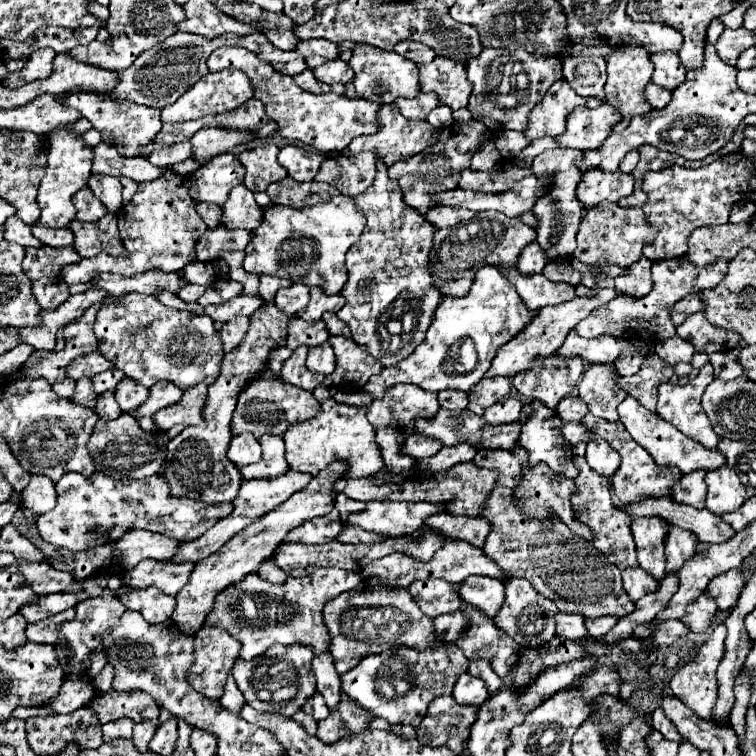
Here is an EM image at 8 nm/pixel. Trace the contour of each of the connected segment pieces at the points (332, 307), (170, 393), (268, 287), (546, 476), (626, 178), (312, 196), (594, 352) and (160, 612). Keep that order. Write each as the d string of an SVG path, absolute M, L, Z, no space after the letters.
M312 287L310 289L310 303L300 313L300 317L304 321L316 321L322 317L324 311L338 311L340 307L344 307L344 303L346 303L344 295L324 295L324 291L320 287Z
M168 381L156 383L156 385L150 389L148 399L132 413L132 417L134 417L134 419L142 419L142 417L146 417L146 415L152 415L154 411L158 411L158 409L162 409L162 407L168 407L168 405L172 405L172 403L178 403L178 401L180 401L180 395L182 395L182 391L180 391L174 383L168 383Z
M264 275L264 301L274 301L274 295L278 289L282 287L288 287L290 283L286 279L276 279L276 277L270 277L270 275Z
M516 443L516 447L512 449L512 453L522 461L522 477L518 479L518 485L514 487L514 493L512 493L512 505L522 513L522 515L528 515L530 519L538 519L538 521L546 521L546 519L552 519L552 517L558 517L562 523L566 523L572 533L576 533L578 537L584 537L586 541L592 541L594 539L594 533L592 529L586 525L586 523L580 523L572 511L572 501L570 497L576 493L576 483L574 479L568 479L564 475L558 475L554 473L546 463L538 463L538 465L530 465L528 463L528 451Z
M592 167L584 173L584 179L580 181L576 189L576 197L582 205L594 207L602 201L618 201L626 195L630 195L634 189L634 177L632 173L608 173L598 167Z
M292 177L270 183L266 193L270 195L272 203L284 205L284 207L294 207L294 209L314 207L318 203L326 203L340 195L340 191L336 191L336 187L332 187L328 183L318 183L318 181L302 183Z
M570 331L562 347L558 349L558 355L564 355L564 357L580 355L586 363L614 363L620 357L622 349L626 347L628 347L628 339L620 339L612 335L584 339L574 331Z
M156 587L148 589L120 589L118 599L134 611L140 611L148 623L162 623L168 621L176 609L176 599L164 595Z

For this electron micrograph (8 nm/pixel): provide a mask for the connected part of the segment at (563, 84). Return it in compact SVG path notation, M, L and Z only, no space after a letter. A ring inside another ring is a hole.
M558 79L546 91L544 99L530 111L528 127L526 127L524 135L528 137L528 141L534 141L538 137L546 137L546 135L560 135L560 133L564 133L566 117L570 115L570 111L574 111L578 107L596 109L602 103L604 101L598 97L576 95L576 91L568 85L568 81Z

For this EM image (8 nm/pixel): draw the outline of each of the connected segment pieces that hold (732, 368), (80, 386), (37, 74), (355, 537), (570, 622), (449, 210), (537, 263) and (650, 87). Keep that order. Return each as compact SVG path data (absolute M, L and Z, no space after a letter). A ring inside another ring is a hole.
M743 344L737 345L732 351L722 353L716 353L716 355L710 355L710 363L714 367L714 377L716 379L722 379L722 381L730 381L730 379L736 379L742 375L740 371L740 365L738 365L738 349L742 347ZM734 352L734 354L730 353Z
M80 379L80 381L76 381L74 397L72 397L70 401L92 409L92 403L96 401L96 391L92 391L92 381L90 381L90 379Z
M42 49L42 55L38 55L38 53L30 55L24 69L16 71L12 75L6 75L6 79L2 83L4 85L24 85L24 83L30 83L34 79L46 79L52 73L54 55L56 53L52 49Z
M344 525L342 527L342 531L340 531L340 535L336 537L338 541L342 541L342 543L376 543L376 541L382 541L384 537L380 537L380 535L370 535L368 531L364 531L364 529L360 529L360 527L356 527L356 525Z
M562 611L556 613L556 633L560 637L566 639L582 639L584 635L588 635L586 627L584 627L584 617L582 615L566 615Z
M442 205L430 207L428 213L424 213L424 219L428 223L432 223L436 229L456 227L456 225L460 225L472 217L474 217L474 213L468 209L454 209L454 207L442 207Z
M532 241L532 243L528 243L528 245L522 249L522 253L520 253L520 257L518 257L518 269L520 269L520 273L524 273L524 275L540 273L540 271L544 269L546 261L548 261L548 259L546 259L542 247L540 247L536 241Z
M648 83L644 89L644 99L654 107L654 109L662 109L666 107L666 103L670 101L672 93L664 87L658 87L656 83Z

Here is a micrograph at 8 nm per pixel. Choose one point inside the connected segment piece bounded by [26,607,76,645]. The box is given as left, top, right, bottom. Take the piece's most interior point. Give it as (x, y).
(46, 631)

